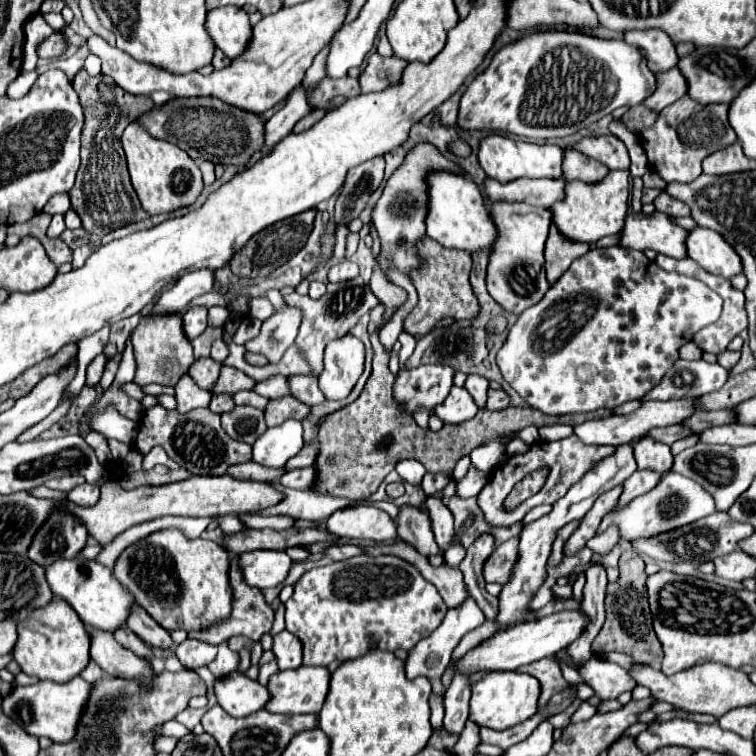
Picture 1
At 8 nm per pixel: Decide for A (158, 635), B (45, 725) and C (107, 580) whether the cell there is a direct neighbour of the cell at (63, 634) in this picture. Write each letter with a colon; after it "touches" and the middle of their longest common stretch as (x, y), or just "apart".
A: apart
B: touches (58, 681)
C: touches (72, 608)

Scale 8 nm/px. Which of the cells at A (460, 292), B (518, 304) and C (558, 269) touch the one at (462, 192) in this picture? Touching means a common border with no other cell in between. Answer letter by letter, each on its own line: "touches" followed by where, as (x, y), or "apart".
A: touches (446, 246)
B: touches (494, 226)
C: apart

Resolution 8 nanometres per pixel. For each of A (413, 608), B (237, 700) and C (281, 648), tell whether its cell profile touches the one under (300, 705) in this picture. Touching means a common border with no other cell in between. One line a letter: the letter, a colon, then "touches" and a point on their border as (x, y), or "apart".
A: touches (314, 666)
B: touches (270, 694)
C: touches (292, 669)

